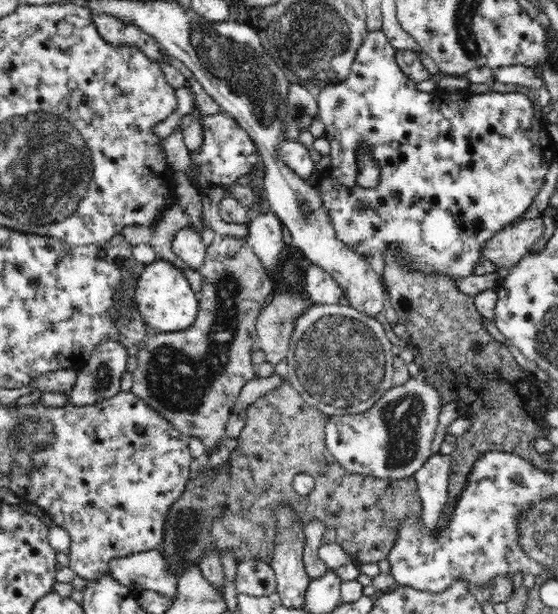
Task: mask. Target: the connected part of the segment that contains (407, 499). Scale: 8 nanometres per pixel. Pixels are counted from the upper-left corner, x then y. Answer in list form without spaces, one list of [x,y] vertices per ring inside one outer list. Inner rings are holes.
[[[285,380],[279,387],[270,390],[265,395],[257,398],[251,405],[248,405],[248,408],[244,413],[248,415],[248,418],[237,438],[237,447],[235,447],[235,450],[231,453],[228,472],[225,472],[225,470],[219,472],[219,470],[215,469],[207,471],[205,467],[201,466],[200,472],[195,475],[195,477],[190,477],[186,481],[184,493],[181,494],[181,497],[170,509],[164,531],[164,541],[159,548],[164,550],[165,558],[167,558],[171,570],[176,573],[177,577],[189,560],[192,560],[192,563],[199,564],[199,559],[203,557],[202,551],[209,544],[215,545],[216,551],[219,552],[223,550],[230,551],[237,562],[247,561],[247,559],[251,559],[251,557],[253,559],[262,559],[263,561],[270,562],[273,555],[273,549],[275,549],[275,533],[277,533],[277,526],[275,526],[275,512],[273,512],[275,511],[275,505],[288,505],[288,507],[292,507],[292,510],[296,511],[298,519],[300,519],[303,524],[309,523],[311,519],[317,519],[317,521],[322,521],[325,524],[326,529],[329,527],[334,529],[336,531],[335,542],[339,544],[345,554],[349,556],[351,563],[357,564],[358,566],[364,563],[378,563],[382,559],[387,559],[388,553],[391,551],[391,548],[395,546],[396,539],[399,537],[401,523],[405,523],[407,519],[421,517],[422,501],[418,494],[418,485],[416,484],[414,476],[399,480],[393,478],[379,479],[373,476],[352,474],[347,471],[333,455],[331,455],[331,452],[326,447],[326,442],[324,441],[324,429],[330,417],[305,402],[302,395],[289,383],[289,381]],[[297,473],[308,473],[313,477],[314,488],[309,494],[301,496],[293,489],[293,477],[295,477]]]

